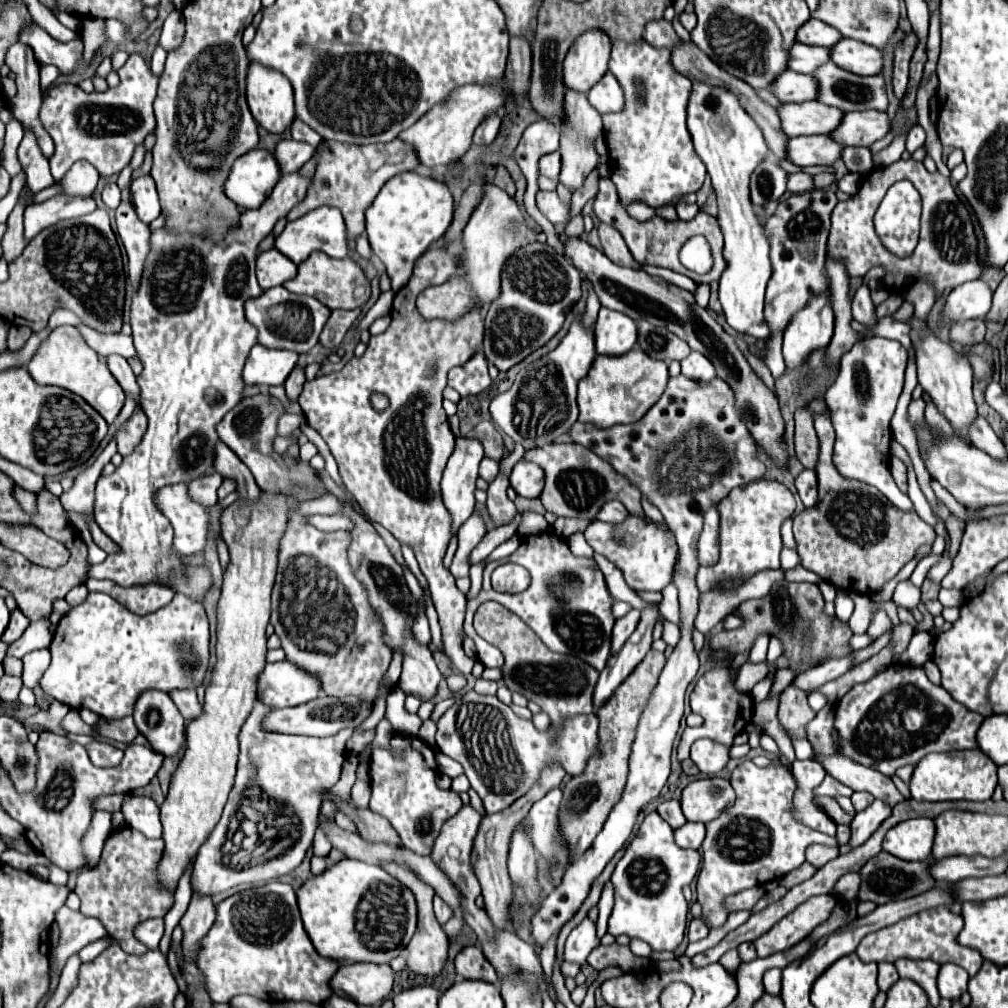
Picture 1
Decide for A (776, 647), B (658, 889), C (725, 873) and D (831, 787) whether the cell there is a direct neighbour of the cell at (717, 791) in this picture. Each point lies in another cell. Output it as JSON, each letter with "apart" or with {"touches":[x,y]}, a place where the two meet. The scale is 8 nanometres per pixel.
{"A":"apart","B":"apart","C":{"touches":[728,807]},"D":"apart"}

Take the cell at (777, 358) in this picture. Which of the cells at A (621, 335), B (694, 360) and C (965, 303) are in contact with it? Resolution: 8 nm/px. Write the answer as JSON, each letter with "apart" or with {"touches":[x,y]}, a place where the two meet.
{"A":"apart","B":"apart","C":"apart"}

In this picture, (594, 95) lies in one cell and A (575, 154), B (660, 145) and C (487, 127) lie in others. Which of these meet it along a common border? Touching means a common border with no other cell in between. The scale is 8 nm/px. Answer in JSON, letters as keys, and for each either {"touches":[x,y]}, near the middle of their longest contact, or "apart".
{"A":{"touches":[591,104]},"B":{"touches":[622,92]},"C":"apart"}

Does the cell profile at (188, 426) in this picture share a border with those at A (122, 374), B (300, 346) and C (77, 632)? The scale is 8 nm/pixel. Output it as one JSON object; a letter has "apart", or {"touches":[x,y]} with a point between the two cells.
{"A":{"touches":[138,388]},"B":{"touches":[248,320]},"C":{"touches":[188,597]}}

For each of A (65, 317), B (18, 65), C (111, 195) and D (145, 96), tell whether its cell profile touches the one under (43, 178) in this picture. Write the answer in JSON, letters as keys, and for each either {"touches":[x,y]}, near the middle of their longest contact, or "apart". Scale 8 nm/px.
{"A":"apart","B":{"touches":[37,141]},"C":"apart","D":{"touches":[50,170]}}

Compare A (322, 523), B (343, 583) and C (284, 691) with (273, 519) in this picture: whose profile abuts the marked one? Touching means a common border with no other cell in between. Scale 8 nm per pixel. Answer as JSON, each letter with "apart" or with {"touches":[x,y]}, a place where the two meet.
{"A":"apart","B":{"touches":[276,568]},"C":{"touches":[257,681]}}

